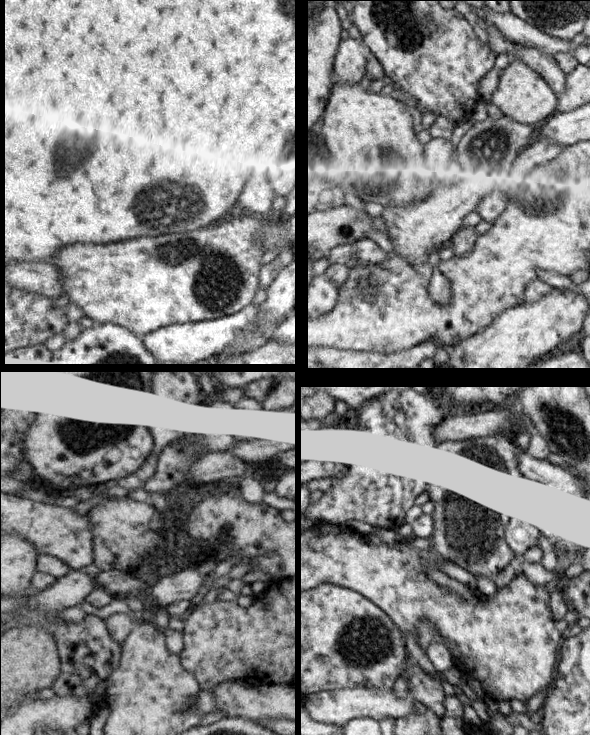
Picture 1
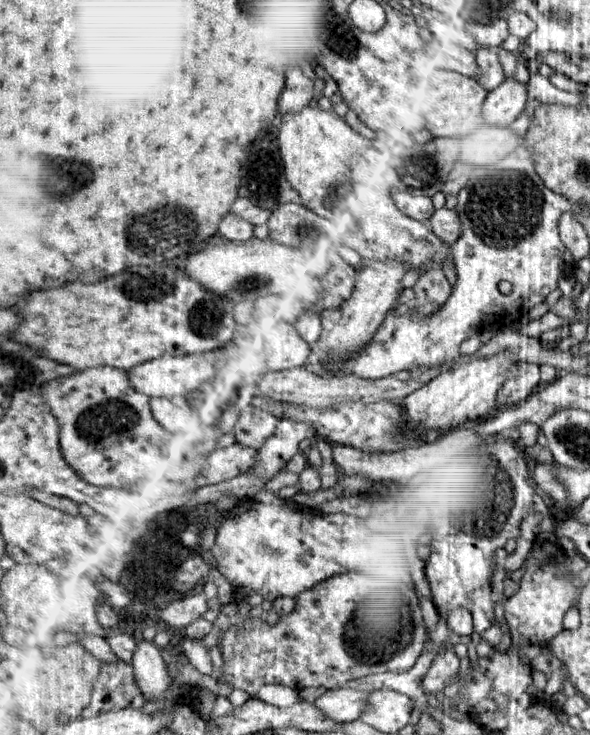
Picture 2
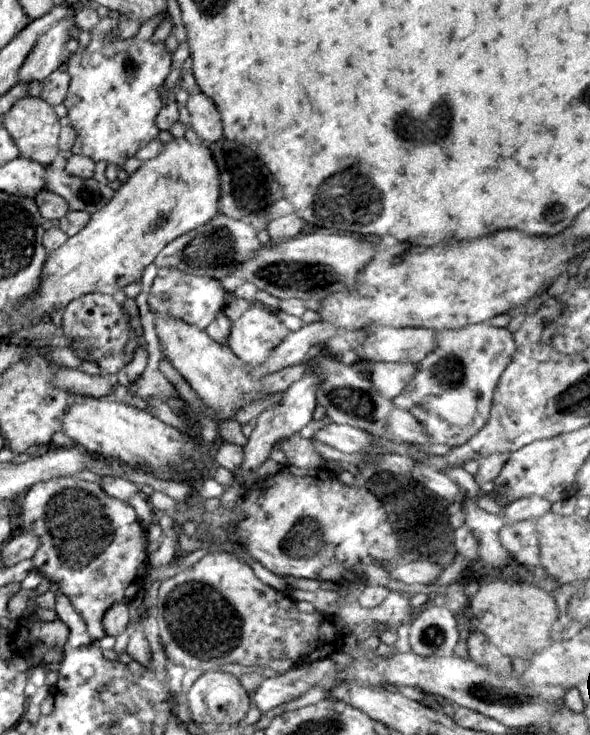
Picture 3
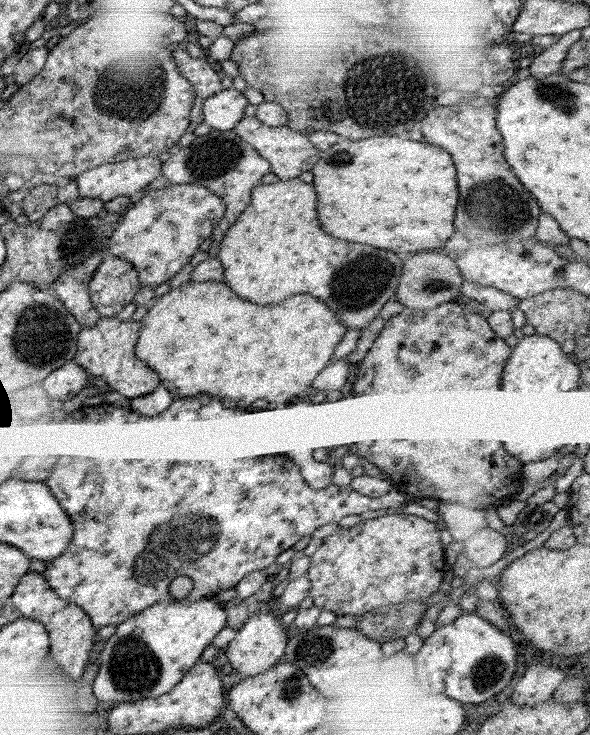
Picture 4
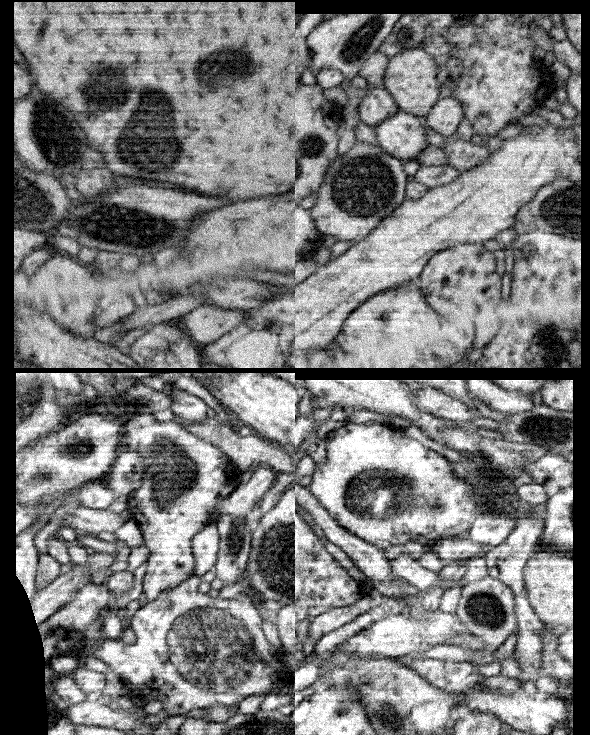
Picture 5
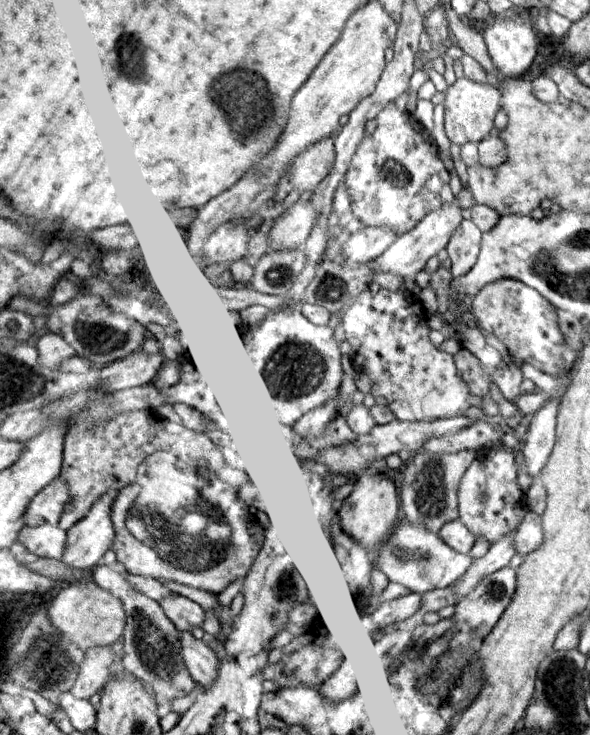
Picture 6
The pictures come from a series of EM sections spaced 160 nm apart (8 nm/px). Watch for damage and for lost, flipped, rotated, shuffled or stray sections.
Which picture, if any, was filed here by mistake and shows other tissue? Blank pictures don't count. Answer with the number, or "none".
4

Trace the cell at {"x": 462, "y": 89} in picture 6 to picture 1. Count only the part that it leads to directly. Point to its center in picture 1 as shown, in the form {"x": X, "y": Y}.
{"x": 523, "y": 96}

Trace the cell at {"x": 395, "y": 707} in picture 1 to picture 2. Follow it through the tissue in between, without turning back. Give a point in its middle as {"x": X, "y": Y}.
{"x": 344, "y": 705}

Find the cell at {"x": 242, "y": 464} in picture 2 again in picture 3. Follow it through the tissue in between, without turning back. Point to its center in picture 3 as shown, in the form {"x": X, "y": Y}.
{"x": 349, "y": 440}

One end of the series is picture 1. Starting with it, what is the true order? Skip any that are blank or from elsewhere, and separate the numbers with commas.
1, 2, 3, 5, 6

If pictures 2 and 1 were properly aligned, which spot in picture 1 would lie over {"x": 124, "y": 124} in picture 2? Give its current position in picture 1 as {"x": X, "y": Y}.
{"x": 167, "y": 95}

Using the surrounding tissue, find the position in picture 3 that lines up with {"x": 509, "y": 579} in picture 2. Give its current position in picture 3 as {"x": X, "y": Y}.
{"x": 63, "y": 604}

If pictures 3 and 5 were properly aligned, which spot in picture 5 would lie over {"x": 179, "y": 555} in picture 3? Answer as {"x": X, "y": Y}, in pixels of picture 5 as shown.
{"x": 272, "y": 500}

